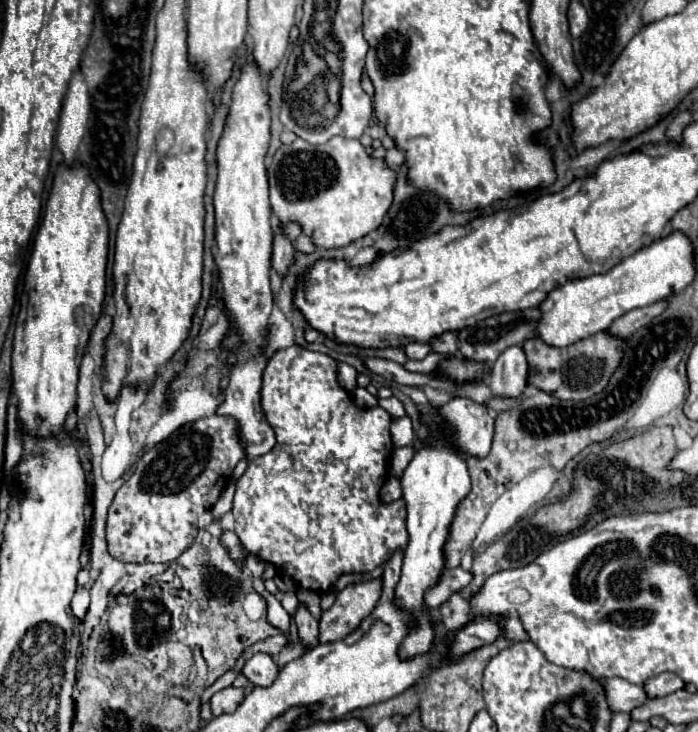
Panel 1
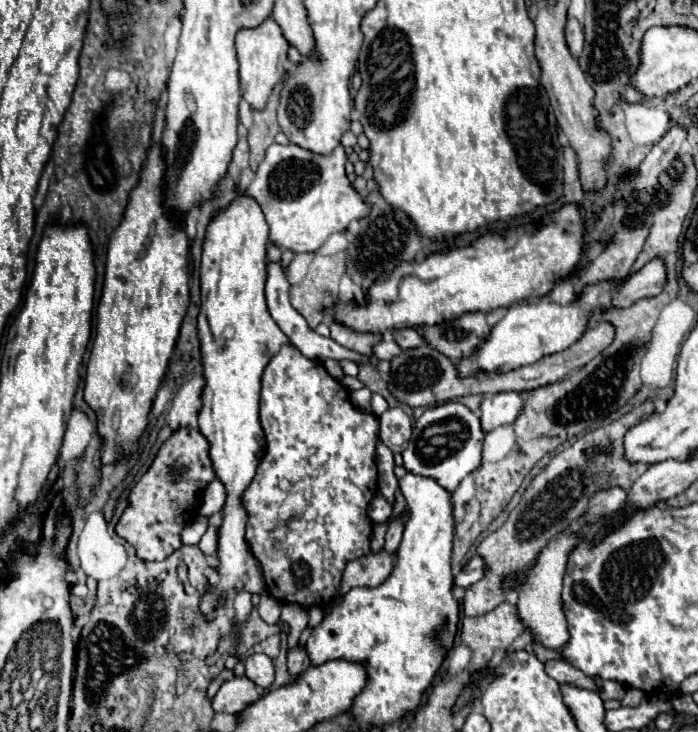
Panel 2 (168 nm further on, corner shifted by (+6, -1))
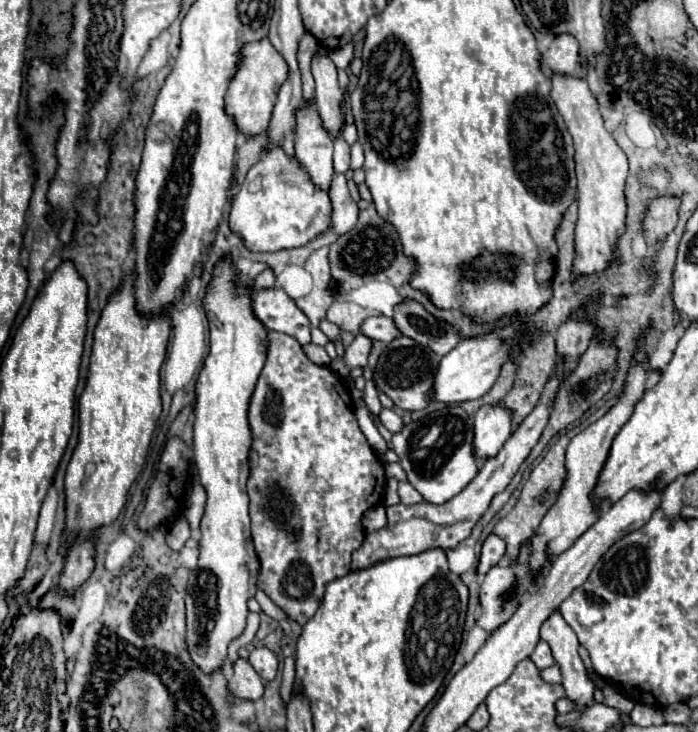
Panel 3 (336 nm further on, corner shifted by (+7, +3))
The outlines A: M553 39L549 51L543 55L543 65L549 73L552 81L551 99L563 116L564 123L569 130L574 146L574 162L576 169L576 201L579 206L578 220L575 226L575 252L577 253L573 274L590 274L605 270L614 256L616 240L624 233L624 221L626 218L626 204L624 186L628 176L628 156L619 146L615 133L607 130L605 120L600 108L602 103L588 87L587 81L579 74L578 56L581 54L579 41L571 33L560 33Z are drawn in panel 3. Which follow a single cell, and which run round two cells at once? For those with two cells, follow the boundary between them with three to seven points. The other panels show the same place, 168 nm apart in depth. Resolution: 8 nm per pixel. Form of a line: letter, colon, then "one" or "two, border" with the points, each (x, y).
A: two, border (549, 73), (553, 71), (578, 74)

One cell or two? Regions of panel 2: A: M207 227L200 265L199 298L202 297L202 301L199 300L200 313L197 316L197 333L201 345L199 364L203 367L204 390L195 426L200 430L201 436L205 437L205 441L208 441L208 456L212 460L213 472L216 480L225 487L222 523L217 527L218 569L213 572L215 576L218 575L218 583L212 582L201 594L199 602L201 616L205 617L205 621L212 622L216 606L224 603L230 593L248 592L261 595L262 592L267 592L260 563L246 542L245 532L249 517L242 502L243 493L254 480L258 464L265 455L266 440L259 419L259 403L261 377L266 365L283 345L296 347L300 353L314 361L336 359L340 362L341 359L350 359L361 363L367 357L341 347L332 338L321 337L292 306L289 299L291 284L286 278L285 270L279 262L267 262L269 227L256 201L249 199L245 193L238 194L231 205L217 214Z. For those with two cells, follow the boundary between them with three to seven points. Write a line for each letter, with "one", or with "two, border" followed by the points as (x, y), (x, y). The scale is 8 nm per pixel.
A: two, border (267, 262), (265, 264), (266, 277), (264, 284), (267, 310), (272, 320), (292, 344)

